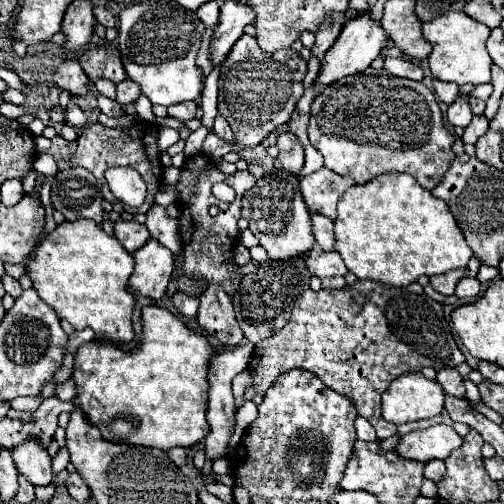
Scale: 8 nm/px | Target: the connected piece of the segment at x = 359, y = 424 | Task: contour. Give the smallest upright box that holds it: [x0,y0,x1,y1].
[355,416,377,440]

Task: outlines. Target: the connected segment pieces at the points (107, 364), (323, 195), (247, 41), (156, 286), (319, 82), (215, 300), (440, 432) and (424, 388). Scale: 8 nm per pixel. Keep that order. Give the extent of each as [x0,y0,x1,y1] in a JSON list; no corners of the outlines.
[[73,306,217,452],[301,166,353,220],[203,34,307,160],[129,238,173,300],[315,12,387,94],[197,284,243,346],[395,424,463,462],[383,372,445,424]]

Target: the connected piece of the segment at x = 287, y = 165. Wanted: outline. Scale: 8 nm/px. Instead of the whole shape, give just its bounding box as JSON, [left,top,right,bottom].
[277,132,303,174]

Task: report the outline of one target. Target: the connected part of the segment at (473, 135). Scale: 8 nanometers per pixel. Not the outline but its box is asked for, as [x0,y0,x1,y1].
[461,116,489,144]

